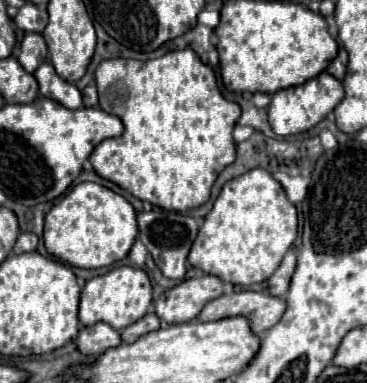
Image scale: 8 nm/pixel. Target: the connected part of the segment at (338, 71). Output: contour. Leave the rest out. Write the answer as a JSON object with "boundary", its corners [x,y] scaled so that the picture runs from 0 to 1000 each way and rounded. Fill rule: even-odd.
{"boundary":[[[926,123],[921,149],[894,170],[888,185],[894,185],[905,201],[916,201],[921,211],[932,211],[932,206],[943,201],[943,175],[948,175],[948,138],[943,138],[937,123]]]}

